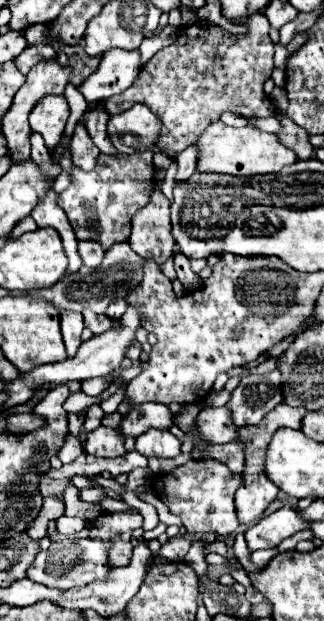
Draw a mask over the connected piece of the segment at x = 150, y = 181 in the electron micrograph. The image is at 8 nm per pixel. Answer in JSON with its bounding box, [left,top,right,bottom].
[58,154,154,250]

